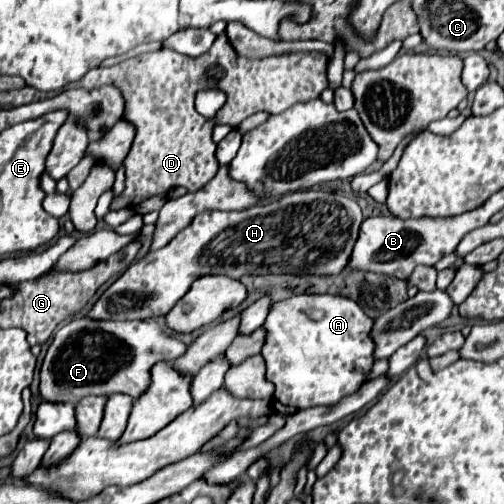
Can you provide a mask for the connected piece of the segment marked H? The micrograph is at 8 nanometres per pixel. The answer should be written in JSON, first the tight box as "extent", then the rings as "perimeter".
{"extent":[89,191,363,319],"perimeter":[[[293,191],[275,201],[255,205],[243,211],[207,211],[199,213],[191,225],[187,225],[171,243],[163,249],[145,255],[133,263],[93,305],[89,311],[91,319],[157,319],[169,313],[169,309],[191,289],[193,281],[203,275],[227,275],[241,279],[245,275],[339,275],[347,265],[353,245],[359,235],[363,215],[355,199],[339,195],[335,191]]]}

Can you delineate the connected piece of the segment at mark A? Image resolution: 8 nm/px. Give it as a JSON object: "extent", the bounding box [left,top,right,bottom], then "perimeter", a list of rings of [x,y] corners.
{"extent":[261,294,375,415],"perimeter":[[[301,294],[281,301],[281,305],[271,305],[263,325],[265,343],[261,355],[267,363],[267,379],[275,385],[275,395],[271,399],[273,411],[293,415],[307,407],[331,407],[343,397],[353,395],[365,383],[375,363],[375,341],[371,337],[373,323],[375,321],[367,317],[353,299],[339,295]]]}

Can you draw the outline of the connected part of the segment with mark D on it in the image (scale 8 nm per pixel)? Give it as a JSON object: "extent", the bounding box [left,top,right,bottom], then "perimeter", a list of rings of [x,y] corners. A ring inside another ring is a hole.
{"extent":[67,21,327,211],"perimeter":[[[217,21],[211,27],[219,36],[206,55],[189,57],[159,49],[125,59],[113,67],[95,67],[83,79],[67,85],[83,89],[113,85],[125,99],[123,119],[135,127],[135,139],[123,161],[127,179],[123,193],[111,203],[113,211],[137,207],[145,199],[167,193],[173,187],[185,187],[189,193],[203,189],[219,169],[215,157],[217,145],[213,141],[215,125],[227,123],[239,127],[245,117],[257,111],[267,111],[271,115],[281,113],[291,105],[317,99],[327,87],[327,57],[323,53],[293,53],[249,60],[237,55],[228,37],[221,35],[227,27],[225,21]],[[205,89],[219,89],[227,95],[225,105],[211,119],[199,115],[195,109],[195,95]]]}

